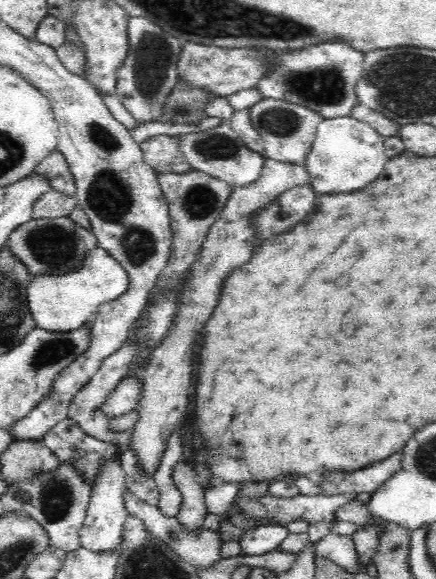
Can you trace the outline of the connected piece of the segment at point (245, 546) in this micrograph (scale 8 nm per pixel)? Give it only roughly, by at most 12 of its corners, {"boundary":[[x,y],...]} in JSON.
{"boundary":[[259,524],[239,537],[239,555],[264,555],[289,534],[280,524]]}

